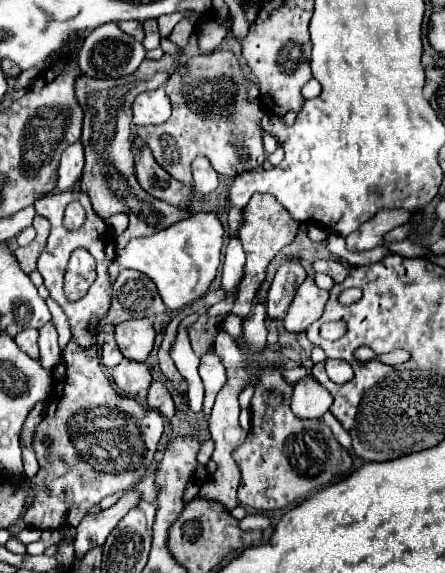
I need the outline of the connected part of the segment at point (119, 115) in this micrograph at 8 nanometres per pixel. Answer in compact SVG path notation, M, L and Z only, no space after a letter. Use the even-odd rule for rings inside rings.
M181 19L169 35L169 39L179 47L179 51L175 55L163 55L159 61L145 59L139 65L137 73L131 73L119 79L93 79L93 77L77 79L75 93L85 113L83 137L81 137L81 143L85 147L85 167L83 167L83 177L81 177L81 191L89 195L93 209L97 211L101 219L109 219L115 213L125 213L129 217L127 231L115 239L117 249L123 249L133 237L145 237L145 235L159 233L165 227L171 227L173 223L191 215L187 207L175 207L165 201L157 201L155 197L151 197L149 193L141 189L141 185L135 179L133 153L131 153L131 117L133 117L131 105L139 93L153 91L167 83L167 79L179 67L179 57L185 45L189 43L191 33L193 33L193 25L187 19Z

